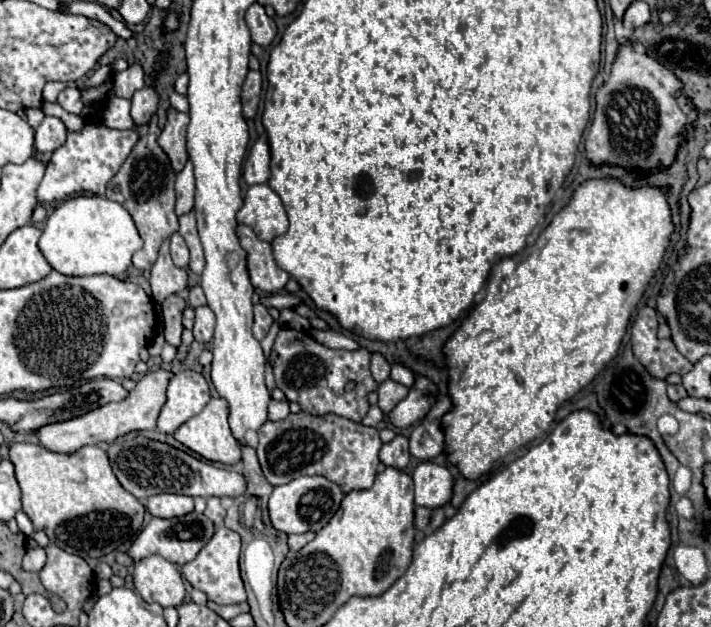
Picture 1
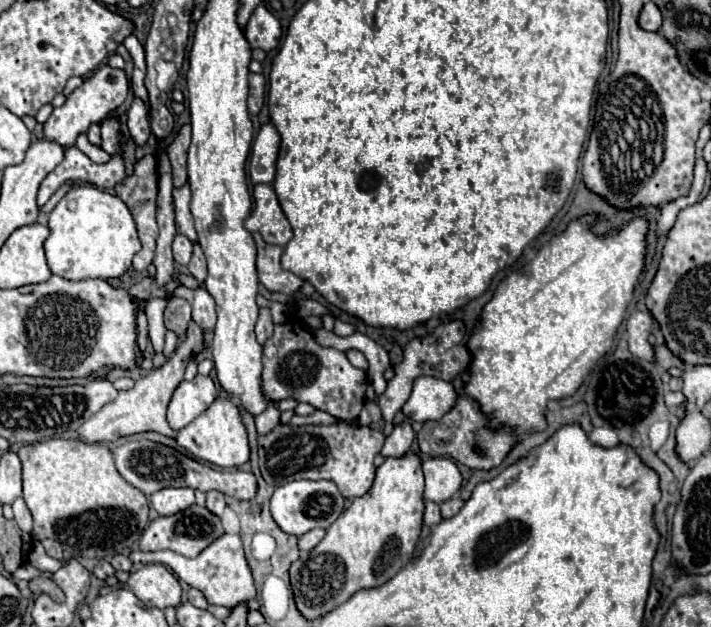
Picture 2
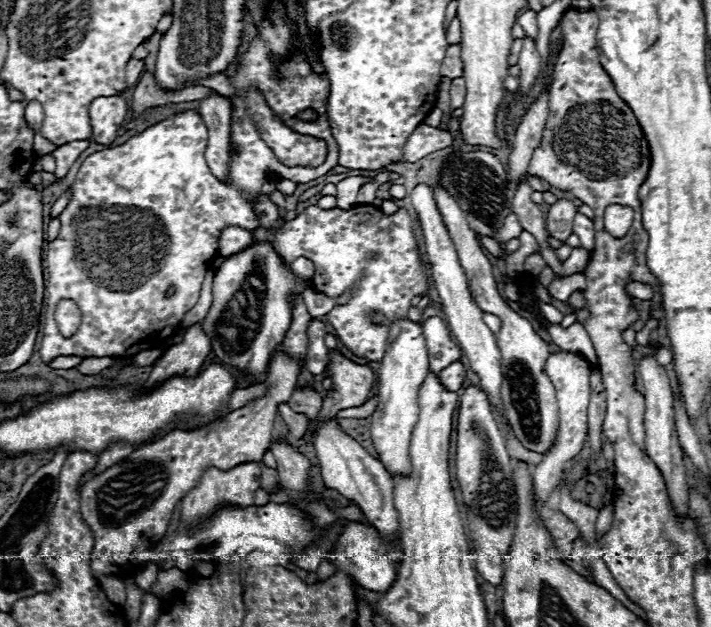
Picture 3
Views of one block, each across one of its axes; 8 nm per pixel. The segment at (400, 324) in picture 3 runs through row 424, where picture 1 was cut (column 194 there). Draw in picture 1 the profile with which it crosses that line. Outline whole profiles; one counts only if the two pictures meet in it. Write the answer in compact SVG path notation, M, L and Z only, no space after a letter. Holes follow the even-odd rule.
M182 370L170 378L166 390L166 404L158 416L156 430L174 434L174 430L188 418L198 414L210 400L206 378L194 370Z

